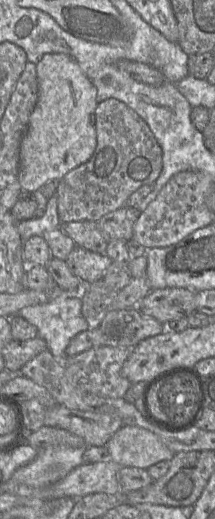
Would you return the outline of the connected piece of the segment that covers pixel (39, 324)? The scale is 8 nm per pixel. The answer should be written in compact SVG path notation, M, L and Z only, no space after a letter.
M61 293L50 302L27 306L17 315L36 326L38 337L46 342L47 350L63 362L72 338L92 326L81 310L80 294Z

